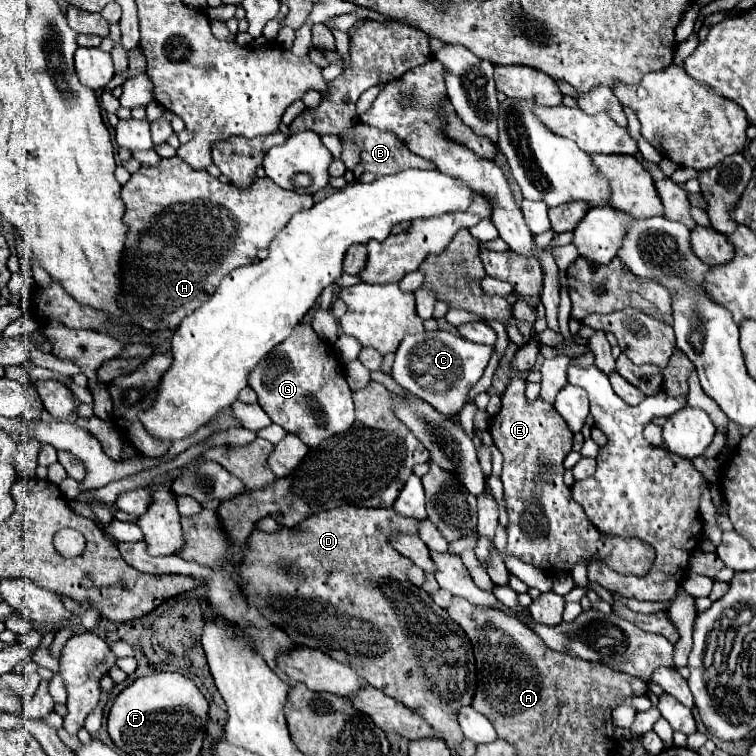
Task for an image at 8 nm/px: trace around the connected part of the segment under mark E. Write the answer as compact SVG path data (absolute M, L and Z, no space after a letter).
M509 378L501 396L501 410L491 420L491 436L503 454L501 480L505 486L505 506L509 514L507 524L507 556L533 564L547 572L569 572L581 558L593 560L599 554L613 570L621 574L643 576L653 564L653 546L639 538L607 536L591 526L579 502L571 498L569 486L563 482L563 460L571 452L573 432L557 414L553 404L543 398L533 402L525 396L525 380Z

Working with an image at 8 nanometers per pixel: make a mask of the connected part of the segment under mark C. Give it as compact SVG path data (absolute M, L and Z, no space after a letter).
M421 332L421 334L407 334L399 344L399 354L395 352L395 362L391 368L391 376L411 394L419 396L421 400L429 402L445 416L455 416L465 400L469 390L479 382L483 376L485 366L493 354L493 346L469 342L451 332Z

